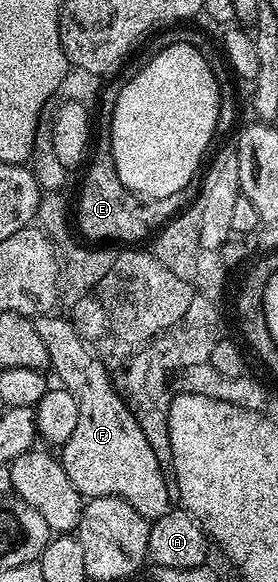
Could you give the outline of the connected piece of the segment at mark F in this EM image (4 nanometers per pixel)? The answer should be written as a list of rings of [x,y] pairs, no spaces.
[[[57,315],[38,316],[35,323],[43,346],[47,346],[52,375],[61,379],[58,380],[60,387],[72,394],[79,410],[71,438],[59,448],[59,459],[63,470],[67,470],[67,478],[71,478],[82,497],[118,496],[131,502],[145,520],[163,518],[163,514],[171,510],[171,484],[166,469],[165,472],[161,469],[163,460],[158,449],[147,442],[143,426],[135,422],[135,414],[131,414],[118,394],[110,369],[98,353],[80,336],[72,319],[65,317],[64,320]]]

